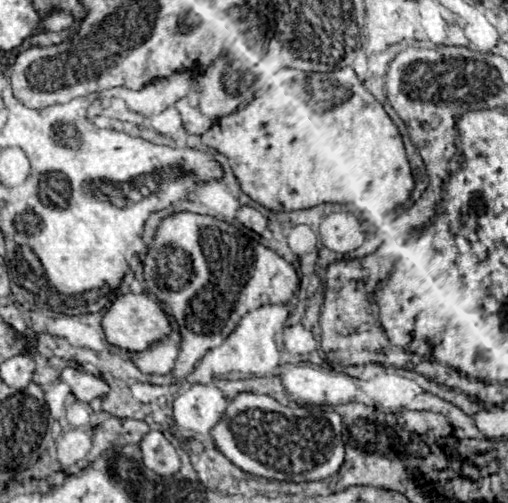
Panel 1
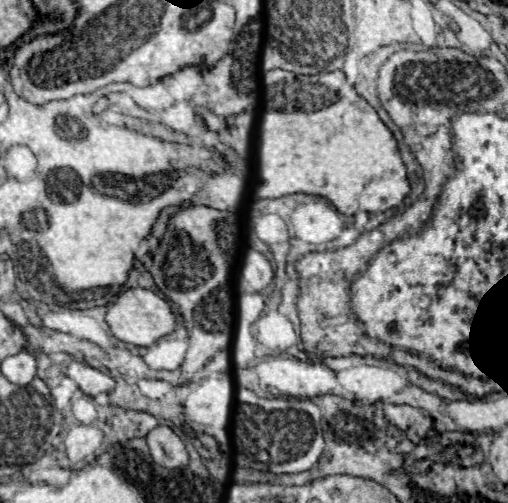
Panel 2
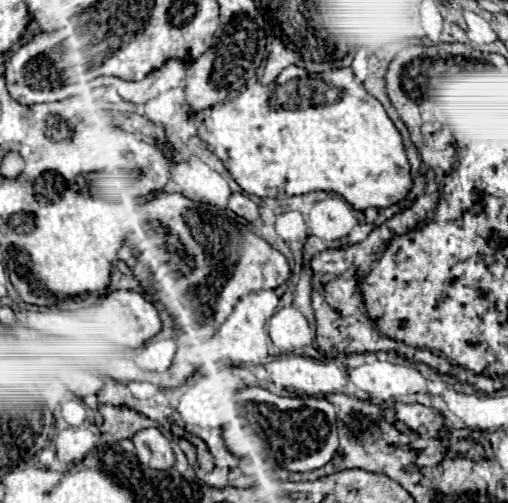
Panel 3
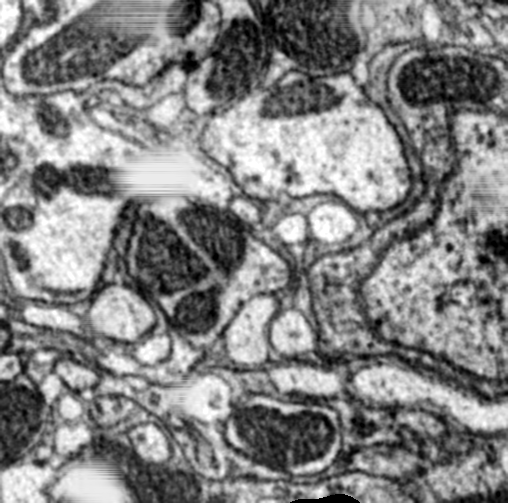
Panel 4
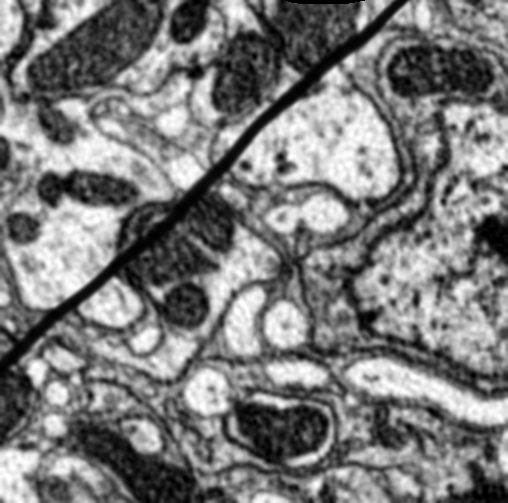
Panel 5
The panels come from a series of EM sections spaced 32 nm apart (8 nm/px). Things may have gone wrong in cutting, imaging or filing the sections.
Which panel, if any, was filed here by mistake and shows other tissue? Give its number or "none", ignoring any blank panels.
none

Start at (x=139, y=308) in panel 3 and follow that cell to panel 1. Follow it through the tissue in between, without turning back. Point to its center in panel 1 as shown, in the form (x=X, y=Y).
(x=134, y=322)

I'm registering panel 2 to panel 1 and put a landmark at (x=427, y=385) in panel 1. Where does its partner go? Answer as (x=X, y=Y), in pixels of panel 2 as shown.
(x=408, y=377)

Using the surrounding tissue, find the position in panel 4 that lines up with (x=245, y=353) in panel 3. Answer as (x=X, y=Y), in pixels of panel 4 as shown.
(x=247, y=358)

